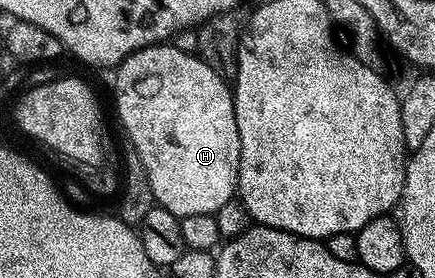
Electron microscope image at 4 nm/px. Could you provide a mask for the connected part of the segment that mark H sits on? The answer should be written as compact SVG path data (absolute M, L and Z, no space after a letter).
M155 43L152 47L141 47L133 51L122 63L119 63L114 75L114 107L118 110L118 119L130 138L133 154L140 157L144 169L148 173L148 181L152 185L154 202L159 207L168 209L172 214L179 217L192 213L214 214L228 200L235 198L238 189L238 166L240 165L240 133L236 129L236 113L234 112L234 96L232 87L223 76L217 75L205 61L197 54L181 51L175 45Z

